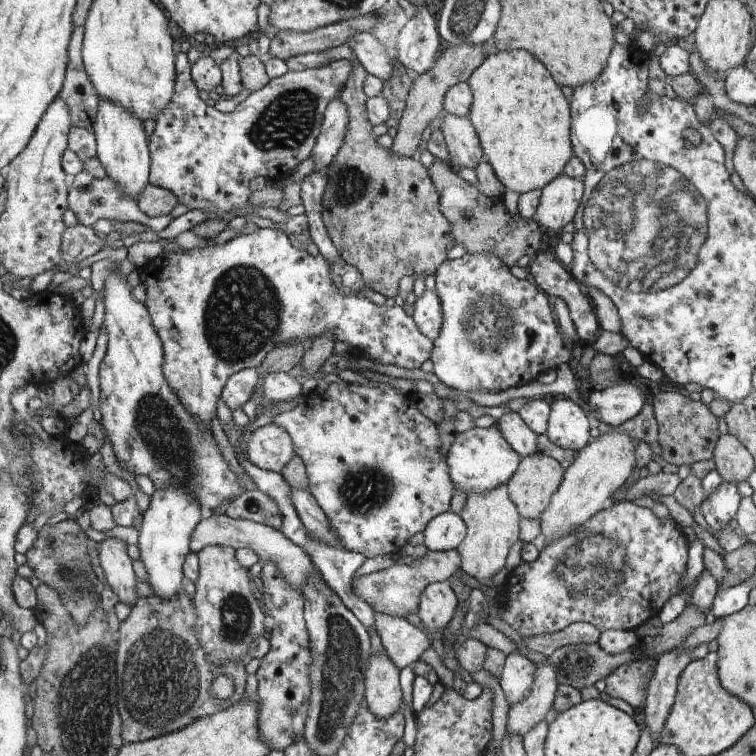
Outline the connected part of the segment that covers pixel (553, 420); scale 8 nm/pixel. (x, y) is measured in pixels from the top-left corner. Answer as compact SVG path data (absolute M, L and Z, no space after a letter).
M560 398L554 402L546 435L561 448L578 453L592 441L588 419L578 404Z

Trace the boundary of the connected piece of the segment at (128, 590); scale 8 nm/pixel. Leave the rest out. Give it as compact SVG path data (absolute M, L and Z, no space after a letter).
M111 537L100 542L98 553L103 582L110 585L112 592L118 597L118 603L134 607L136 601L136 574L132 570L130 558L126 554L126 542Z

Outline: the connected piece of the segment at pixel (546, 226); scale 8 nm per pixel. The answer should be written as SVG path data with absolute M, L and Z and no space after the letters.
M564 172L541 190L540 206L533 220L546 232L560 233L560 230L577 217L585 182Z

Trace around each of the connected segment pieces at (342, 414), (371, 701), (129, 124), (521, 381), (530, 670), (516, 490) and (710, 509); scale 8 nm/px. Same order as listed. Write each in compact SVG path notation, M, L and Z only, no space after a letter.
M345 381L330 384L330 387L324 394L305 397L301 406L296 406L290 412L279 413L272 423L289 435L293 443L294 453L304 464L309 492L313 494L318 505L321 506L326 516L328 516L330 525L336 529L339 544L345 547L346 551L362 554L366 559L379 555L384 556L384 554L395 554L398 557L400 548L407 542L410 536L414 536L416 532L424 532L428 524L450 508L454 484L452 478L448 478L449 466L446 466L444 456L438 454L440 440L438 440L438 430L436 430L434 422L424 418L418 410L412 410L416 406L412 406L412 402L408 398L404 398L398 390L391 388L387 383L368 381L371 382L371 385L350 384Z
M384 650L369 659L365 677L365 704L370 712L382 720L392 718L402 704L398 668L389 660Z
M99 99L98 112L93 126L97 136L98 160L106 168L107 176L116 180L120 192L124 192L136 200L138 194L148 184L148 174L151 171L151 152L148 152L148 140L146 140L142 122L138 116L134 116L134 112L130 112L128 108L122 108L122 104L114 104L112 100Z
M466 253L462 258L446 260L446 263L443 263L441 267L437 269L435 276L436 292L441 297L441 304L444 308L445 326L442 328L441 335L439 335L438 339L433 342L431 360L432 366L434 367L433 373L446 387L459 392L496 393L511 387L526 385L529 382L535 381L541 373L551 369L556 370L560 363L567 363L567 361L564 360L564 356L560 356L562 338L560 338L560 332L558 332L556 320L554 320L554 316L552 316L552 308L550 308L550 300L546 298L547 295L544 294L543 291L538 290L532 282L514 278L514 276L510 274L508 266L498 256L491 253L481 253L471 256Z
M518 651L507 656L499 681L510 706L522 703L530 695L534 674L535 664Z
M539 452L521 458L517 473L507 483L508 494L521 519L538 519L561 487L562 466Z
M723 481L714 493L706 496L701 505L702 514L709 527L714 531L722 531L727 524L733 524L741 500L737 485Z

